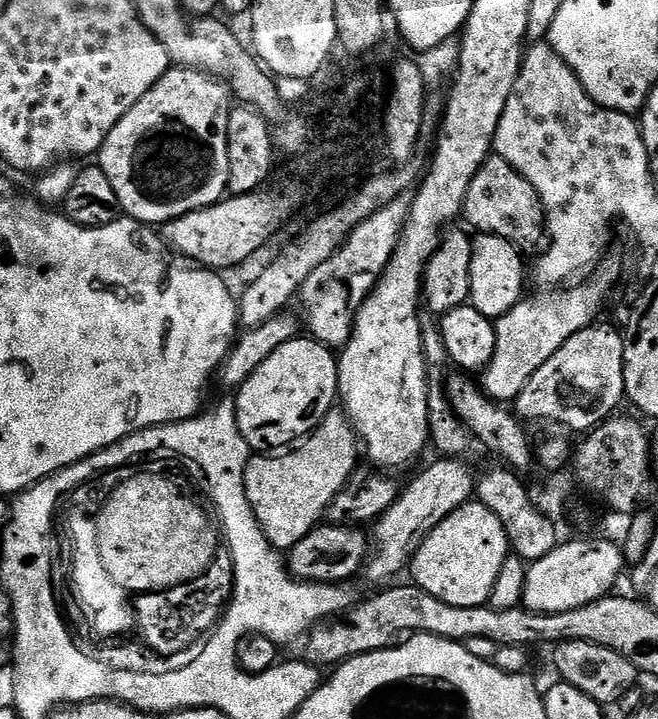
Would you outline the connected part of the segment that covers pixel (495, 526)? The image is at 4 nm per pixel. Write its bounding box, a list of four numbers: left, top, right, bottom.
[411,502,510,606]

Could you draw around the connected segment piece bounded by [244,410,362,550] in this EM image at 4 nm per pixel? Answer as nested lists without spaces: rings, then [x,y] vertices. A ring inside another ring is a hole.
[[[333,410],[291,450],[283,454],[256,454],[249,459],[244,475],[246,498],[254,510],[256,523],[273,548],[293,548],[318,527],[327,515],[330,502],[348,485],[348,479],[358,467],[356,459],[361,456],[356,429],[343,411]]]

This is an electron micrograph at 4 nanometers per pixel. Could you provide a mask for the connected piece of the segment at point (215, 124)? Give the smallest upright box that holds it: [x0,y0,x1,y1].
[98,66,228,226]

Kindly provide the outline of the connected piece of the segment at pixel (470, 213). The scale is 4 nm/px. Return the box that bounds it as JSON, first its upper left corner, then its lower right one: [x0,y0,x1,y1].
[462,154,546,250]

